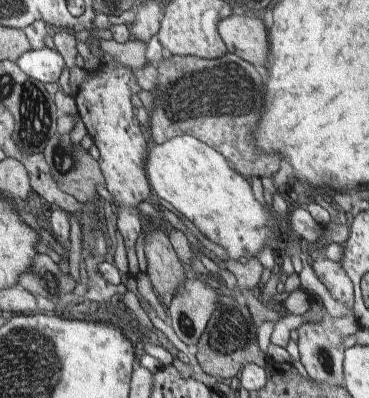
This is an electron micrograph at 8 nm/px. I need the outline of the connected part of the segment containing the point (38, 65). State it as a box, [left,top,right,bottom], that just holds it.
[16,47,65,83]

